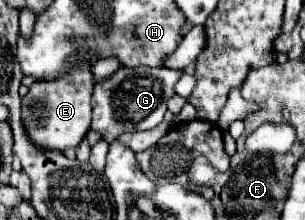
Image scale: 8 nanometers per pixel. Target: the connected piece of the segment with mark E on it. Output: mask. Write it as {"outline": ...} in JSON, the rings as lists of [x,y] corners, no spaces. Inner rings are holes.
{"outline":[[[74,68],[72,72],[50,82],[36,82],[30,86],[22,104],[22,120],[28,136],[42,148],[76,148],[90,128],[90,98],[96,80],[90,68]]]}

